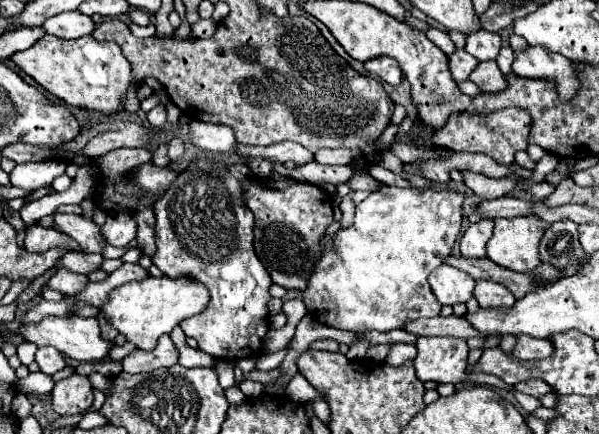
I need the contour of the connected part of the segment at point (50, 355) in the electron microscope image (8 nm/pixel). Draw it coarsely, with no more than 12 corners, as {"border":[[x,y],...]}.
{"border":[[40,347],[36,363],[40,371],[54,375],[66,367],[62,353],[54,347]]}

